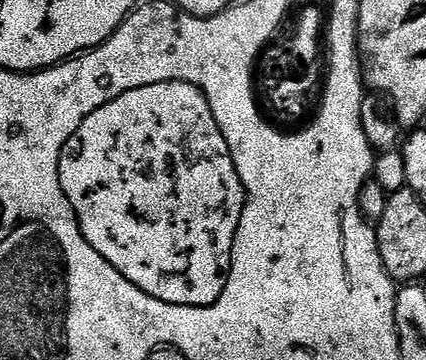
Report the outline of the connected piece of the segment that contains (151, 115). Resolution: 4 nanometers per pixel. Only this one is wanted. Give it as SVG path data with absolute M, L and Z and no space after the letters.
M171 80L171 82L159 82L159 84L151 84L151 86L145 86L145 90L137 90L133 92L135 96L131 98L131 94L127 94L125 98L121 100L113 100L113 104L99 104L97 108L97 114L91 116L85 126L79 130L77 136L73 136L65 154L61 155L61 168L63 169L63 184L65 184L65 190L69 194L69 198L73 200L75 208L81 212L81 220L83 220L83 228L85 228L87 236L91 238L91 242L113 262L117 264L123 272L125 272L125 282L135 282L135 290L143 290L145 292L145 298L157 296L157 298L169 300L169 306L179 306L179 310L215 310L215 306L219 306L219 302L223 302L223 294L227 294L227 286L231 286L231 274L235 274L235 242L239 242L240 227L243 226L243 218L247 218L247 206L251 206L251 190L247 190L247 182L243 182L243 174L239 174L239 162L235 162L235 157L231 150L231 145L225 141L225 136L221 132L221 128L217 124L215 114L211 109L207 107L207 104L203 102L203 98L199 96L199 92L195 88L191 88L189 84L185 82L177 82L177 80Z

